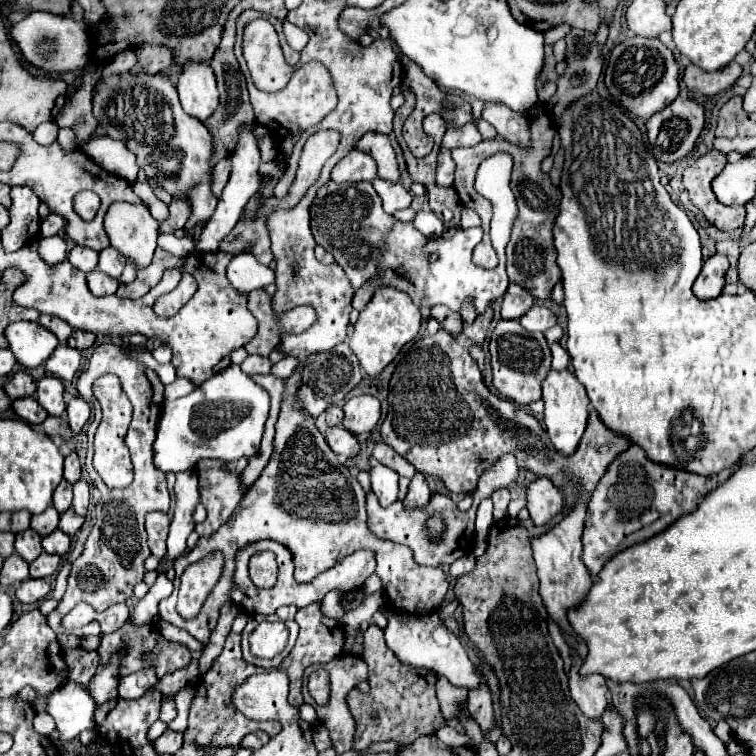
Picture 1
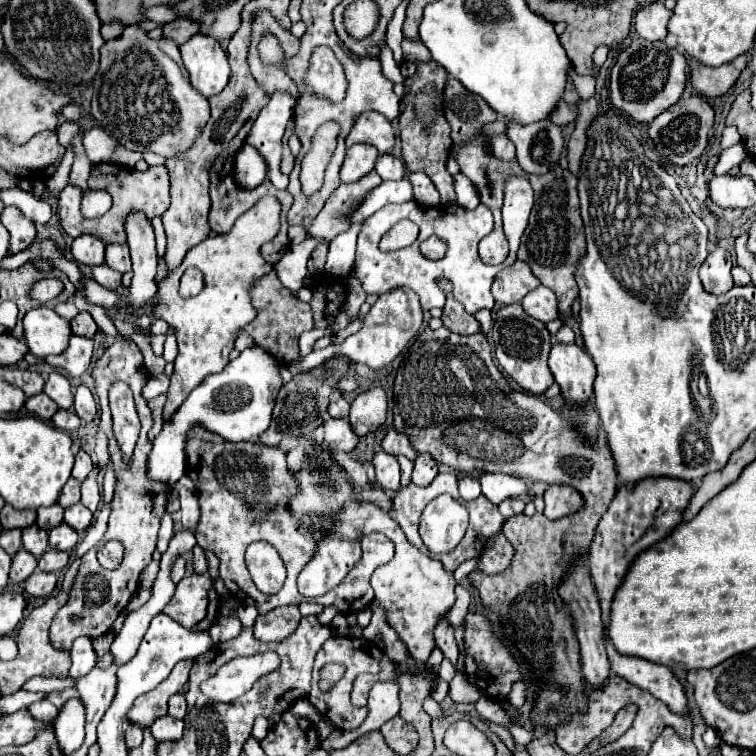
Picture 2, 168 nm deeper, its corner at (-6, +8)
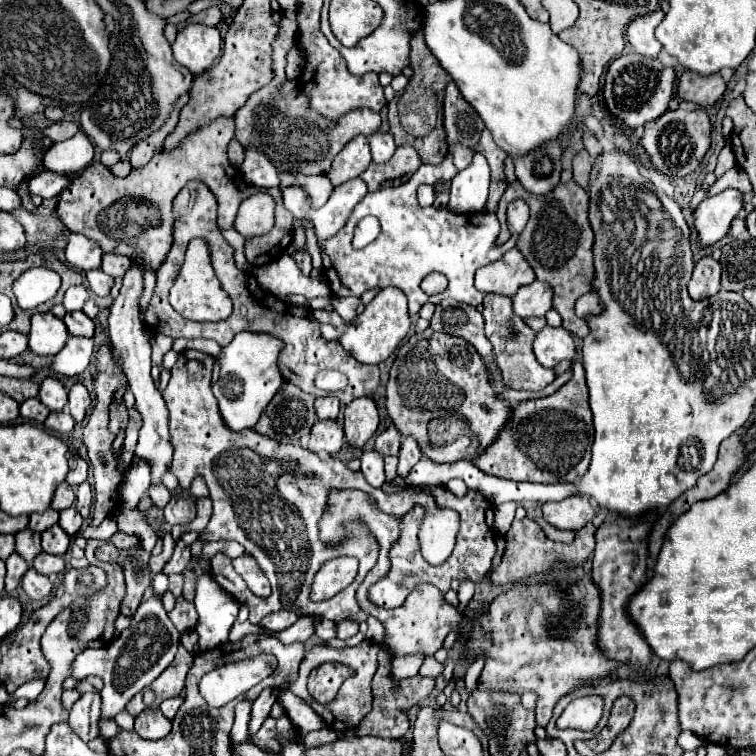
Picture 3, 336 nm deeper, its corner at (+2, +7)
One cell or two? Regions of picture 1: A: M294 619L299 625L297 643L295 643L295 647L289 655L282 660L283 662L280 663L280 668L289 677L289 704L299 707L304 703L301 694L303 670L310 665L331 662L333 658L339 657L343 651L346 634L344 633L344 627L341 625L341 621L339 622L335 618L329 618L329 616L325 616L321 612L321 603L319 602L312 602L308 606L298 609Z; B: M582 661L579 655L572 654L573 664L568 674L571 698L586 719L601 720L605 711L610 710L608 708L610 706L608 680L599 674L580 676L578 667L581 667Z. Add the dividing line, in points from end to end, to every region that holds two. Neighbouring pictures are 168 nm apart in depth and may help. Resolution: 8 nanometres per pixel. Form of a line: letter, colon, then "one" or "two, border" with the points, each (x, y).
A: one
B: one

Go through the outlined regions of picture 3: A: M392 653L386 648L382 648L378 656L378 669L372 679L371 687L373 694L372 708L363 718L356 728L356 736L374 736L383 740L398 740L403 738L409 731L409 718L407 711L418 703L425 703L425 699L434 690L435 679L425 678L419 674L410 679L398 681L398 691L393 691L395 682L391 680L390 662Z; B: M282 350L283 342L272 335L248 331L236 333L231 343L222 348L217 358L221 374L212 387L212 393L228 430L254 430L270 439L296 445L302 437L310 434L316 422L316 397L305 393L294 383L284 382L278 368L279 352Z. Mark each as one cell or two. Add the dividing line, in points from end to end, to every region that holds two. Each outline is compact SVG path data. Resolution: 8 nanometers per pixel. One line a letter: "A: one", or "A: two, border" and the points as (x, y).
A: one
B: two, border (284, 382), (260, 414), (254, 429)

